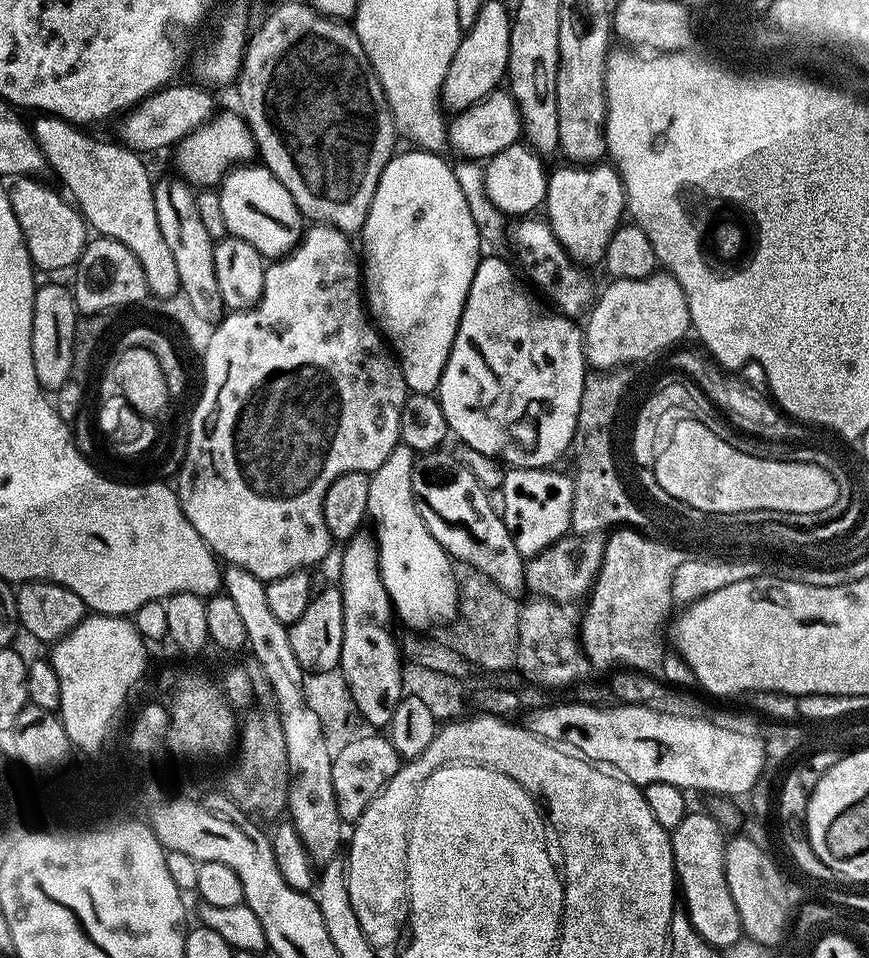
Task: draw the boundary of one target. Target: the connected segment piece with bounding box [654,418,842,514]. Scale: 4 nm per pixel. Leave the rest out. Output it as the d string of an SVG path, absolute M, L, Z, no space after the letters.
M687 418L676 422L674 434L671 435L668 447L657 457L654 471L658 486L662 486L670 498L678 498L678 502L686 502L686 506L707 512L778 510L790 511L792 514L815 514L831 508L839 500L842 491L842 486L834 480L832 474L821 466L810 462L770 462L766 458L742 454L742 450L734 450L730 442L722 442L722 438L718 438L714 430L702 426L702 422Z

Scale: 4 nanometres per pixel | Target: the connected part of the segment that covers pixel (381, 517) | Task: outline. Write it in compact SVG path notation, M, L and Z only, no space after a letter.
M396 444L394 450L390 450L386 462L378 466L378 470L370 473L370 502L368 503L368 516L376 523L374 539L378 550L378 562L382 582L386 586L388 596L392 599L392 607L395 615L402 623L412 630L428 630L433 627L433 615L440 614L444 618L452 618L457 613L457 605L460 602L460 589L457 587L457 573L452 573L453 561L447 552L434 542L434 534L426 530L426 522L422 522L422 514L418 514L418 506L414 498L414 462L417 453L410 446Z

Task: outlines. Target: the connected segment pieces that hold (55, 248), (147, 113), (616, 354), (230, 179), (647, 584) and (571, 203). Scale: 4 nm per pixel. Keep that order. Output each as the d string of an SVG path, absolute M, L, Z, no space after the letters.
M17 176L8 184L8 197L10 206L14 206L14 218L18 218L18 226L22 226L33 269L41 273L60 272L63 268L71 269L80 261L84 245L90 239L90 229L75 203L69 202L59 191L56 193L42 181L34 176Z
M196 82L180 83L169 84L168 87L155 92L153 96L147 96L145 100L140 101L135 108L131 109L121 119L125 120L120 124L119 143L141 154L160 152L163 148L171 149L179 144L191 132L198 130L207 120L211 120L218 108L215 98L208 93L211 91Z
M657 270L646 278L612 280L599 296L587 313L588 324L583 325L584 359L593 369L637 366L659 352L675 349L679 340L689 335L692 319L686 294L668 272Z
M245 162L229 168L218 185L222 214L226 217L229 236L237 236L254 246L265 258L288 255L306 227L290 190L274 178L270 169L260 162Z
M627 526L615 529L603 546L596 580L583 605L584 616L582 612L578 620L579 644L593 669L645 672L656 680L664 680L662 666L666 649L660 630L668 611L674 608L674 570L686 558L685 553Z
M597 162L583 166L564 166L548 172L548 189L543 207L548 208L546 219L554 238L570 254L570 258L581 266L599 265L622 223L624 183L616 169L608 162Z

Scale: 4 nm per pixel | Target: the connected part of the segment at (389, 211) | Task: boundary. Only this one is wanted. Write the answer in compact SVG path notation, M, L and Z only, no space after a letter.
M415 150L393 155L382 170L378 186L374 190L374 198L370 202L370 210L366 214L366 222L362 229L364 236L364 252L362 248L362 295L366 301L366 311L374 321L379 333L394 349L394 355L400 361L400 369L409 393L427 392L435 393L440 386L442 370L450 358L450 350L454 346L454 338L458 334L458 326L462 318L464 303L468 297L470 286L474 282L476 267L482 259L482 243L479 238L478 227L474 224L473 215L466 204L465 195L458 184L458 178L453 172L453 165L444 161L440 154L432 150Z

